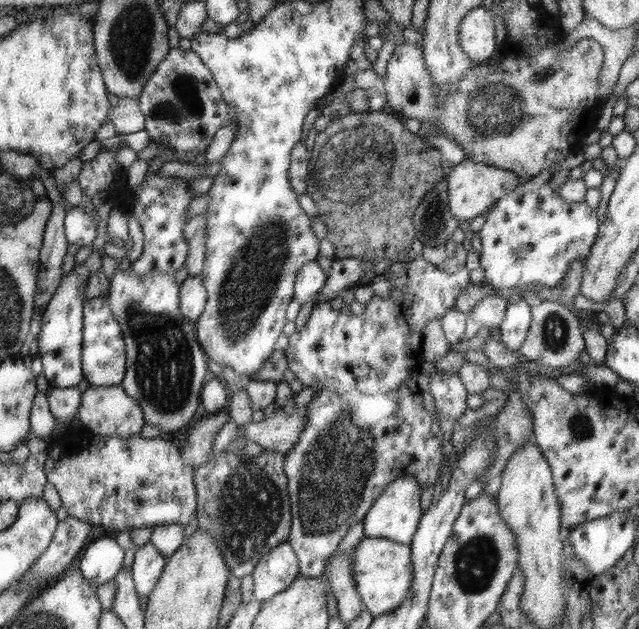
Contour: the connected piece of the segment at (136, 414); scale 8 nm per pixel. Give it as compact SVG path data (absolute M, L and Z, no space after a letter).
M120 385L88 387L81 394L81 399L81 405L76 417L81 421L85 432L91 431L93 434L99 435L129 437L140 433L145 423L147 423L144 419L144 409Z

